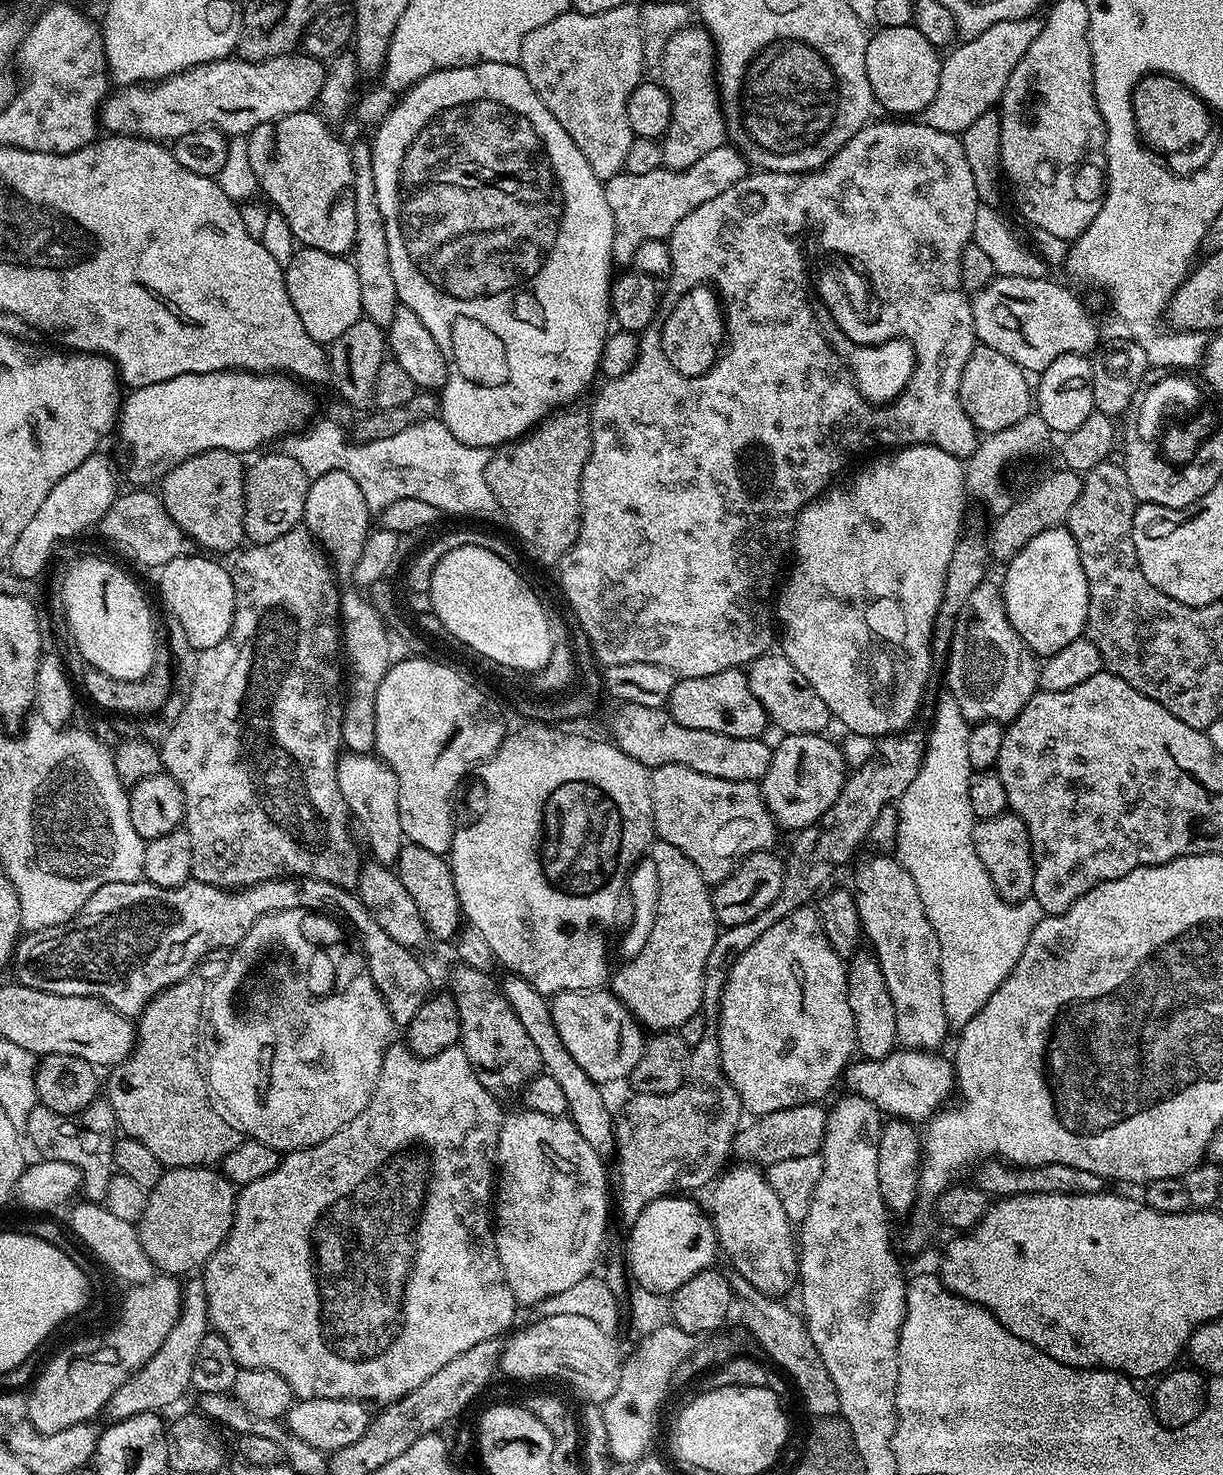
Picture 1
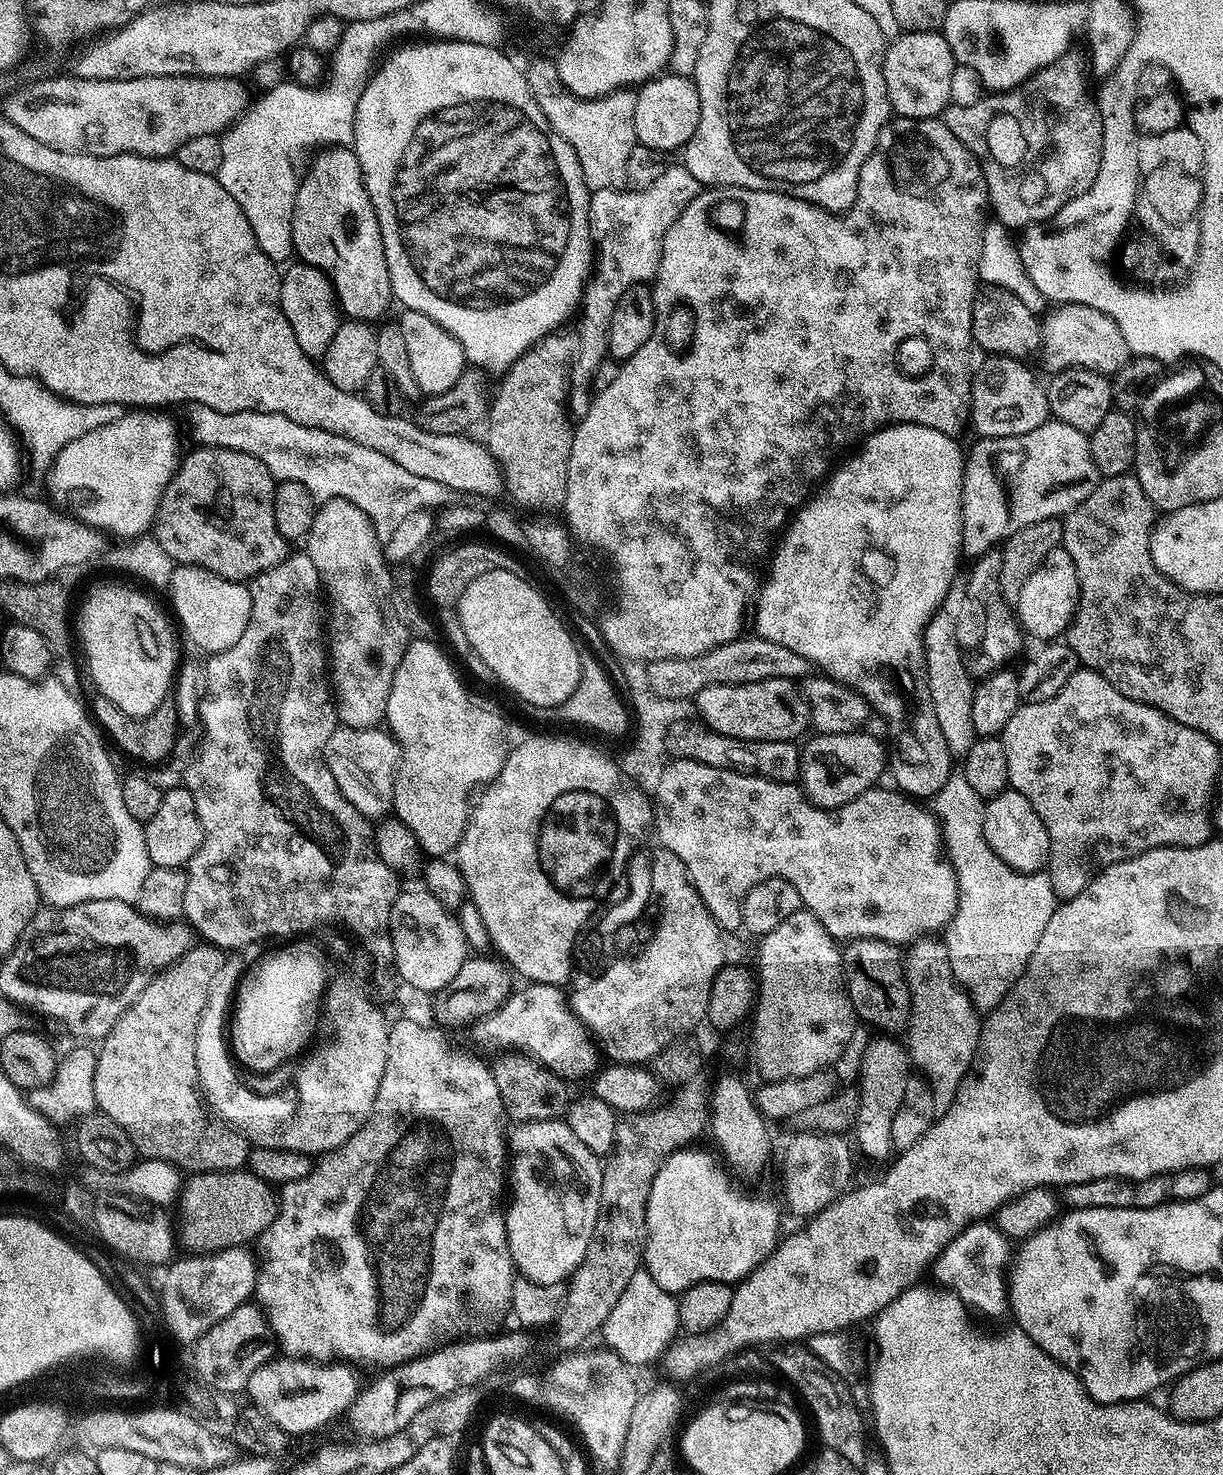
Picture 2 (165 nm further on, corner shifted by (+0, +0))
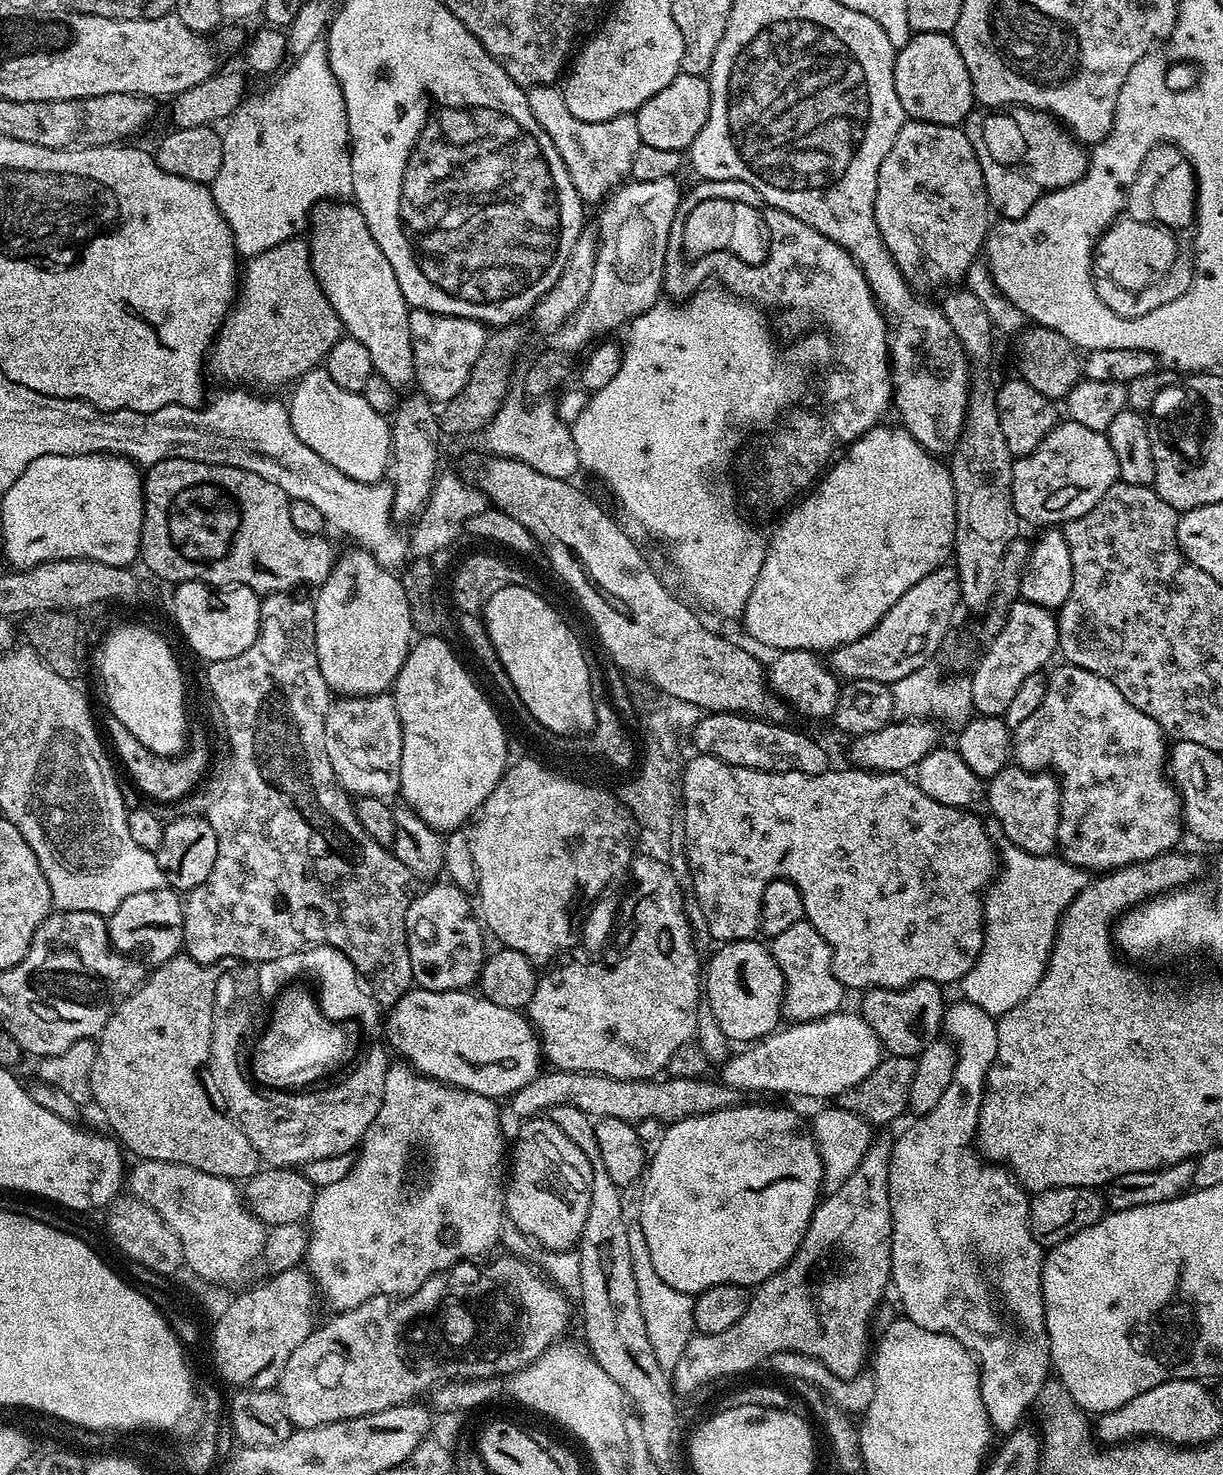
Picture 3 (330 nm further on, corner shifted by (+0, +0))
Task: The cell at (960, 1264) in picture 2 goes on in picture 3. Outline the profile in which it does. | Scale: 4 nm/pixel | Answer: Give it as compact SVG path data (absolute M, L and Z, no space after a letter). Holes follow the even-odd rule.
M959 1002L949 1003L944 1010L943 1035L951 1040L956 1049L956 1065L954 1078L950 1078L950 1086L946 1086L946 1094L938 1098L938 1106L925 1116L913 1119L913 1124L897 1138L891 1141L888 1157L888 1193L890 1194L890 1214L892 1215L892 1274L891 1287L896 1287L895 1299L902 1309L903 1315L931 1332L944 1332L952 1336L976 1360L980 1369L980 1393L986 1406L988 1421L997 1433L1007 1434L1021 1427L1028 1407L1035 1405L1040 1399L1040 1392L1050 1379L1052 1359L1050 1358L1050 1342L1046 1334L1046 1318L1044 1317L1044 1299L1042 1298L1042 1266L1044 1265L1045 1249L1034 1238L1028 1221L1029 1193L1019 1180L1007 1168L996 1162L989 1162L973 1147L978 1126L978 1114L984 1097L984 1085L988 1083L988 1071L998 1054L998 1030L996 1020L986 1014L977 1004Z

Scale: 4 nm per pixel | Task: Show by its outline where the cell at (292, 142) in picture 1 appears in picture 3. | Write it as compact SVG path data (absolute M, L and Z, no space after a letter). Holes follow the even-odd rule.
M323 200L312 208L306 239L312 253L312 269L322 290L330 306L334 306L345 333L370 350L373 373L386 378L397 390L411 385L416 371L410 342L410 309L398 278L394 278L394 266L378 250L378 242L374 242L374 234L370 234L360 209L352 202Z

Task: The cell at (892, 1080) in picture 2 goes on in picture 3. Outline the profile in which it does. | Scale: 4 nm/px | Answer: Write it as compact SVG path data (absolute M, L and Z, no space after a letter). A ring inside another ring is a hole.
M874 1142L868 1147L858 1170L854 1170L838 1190L828 1192L816 1205L800 1243L800 1251L796 1254L796 1273L785 1270L768 1279L768 1288L776 1288L776 1292L784 1288L784 1292L788 1292L788 1320L792 1320L792 1324L800 1324L800 1340L792 1340L792 1336L788 1336L788 1344L800 1344L800 1348L804 1348L803 1356L825 1364L843 1380L853 1379L855 1368L863 1362L867 1352L869 1355L868 1328L870 1332L876 1308L885 1299L884 1287L887 1289L890 1284L892 1215L888 1193L889 1155L887 1143ZM832 1256L844 1256L845 1261L828 1265ZM819 1260L824 1263L821 1268L816 1265ZM812 1299L821 1300L821 1312L816 1312Z

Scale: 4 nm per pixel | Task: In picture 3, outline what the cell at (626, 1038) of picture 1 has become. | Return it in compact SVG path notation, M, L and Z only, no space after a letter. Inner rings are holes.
M419 986L413 987L405 996L398 998L398 1002L391 1008L386 1016L386 1026L388 1022L388 1044L387 1047L393 1053L397 1052L399 1059L408 1067L416 1069L422 1076L429 1076L432 1080L437 1080L443 1084L448 1084L452 1088L461 1088L462 1090L470 1090L474 1094L482 1094L493 1098L511 1097L513 1092L517 1092L522 1086L526 1086L542 1071L542 1045L540 1037L536 1035L536 1029L533 1028L531 1020L523 1011L507 1008L506 1006L494 1006L494 1002L484 999L483 996L472 990L461 990L458 992L435 992L434 990L426 990Z

